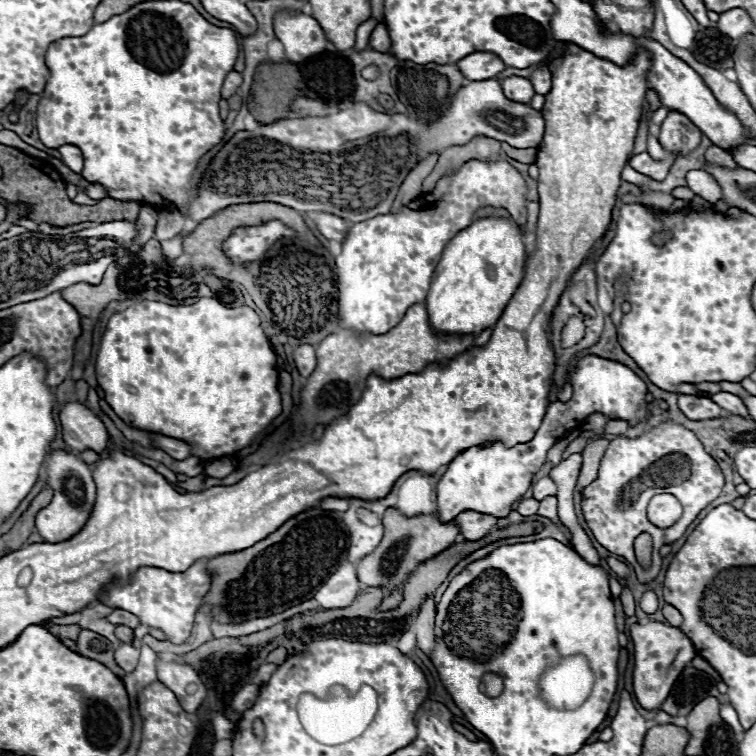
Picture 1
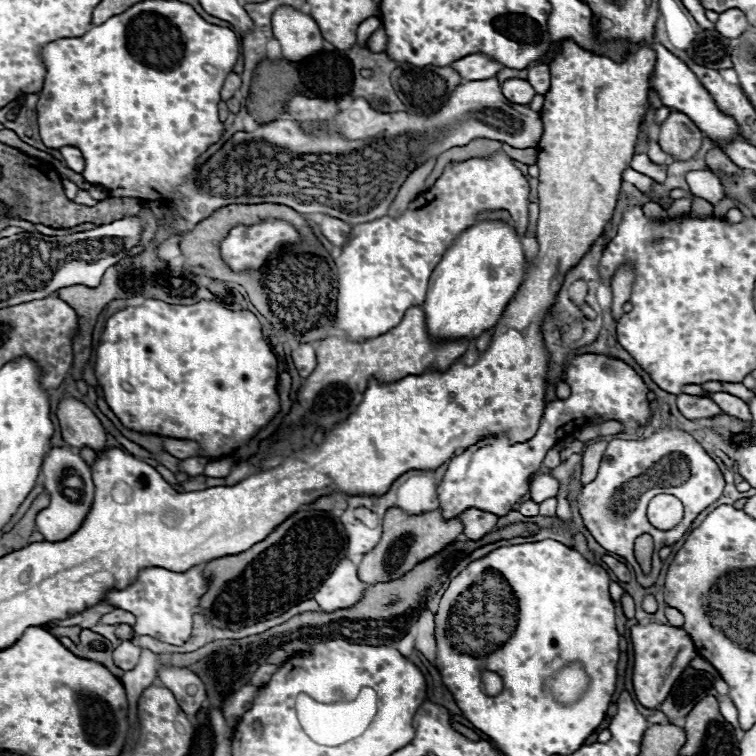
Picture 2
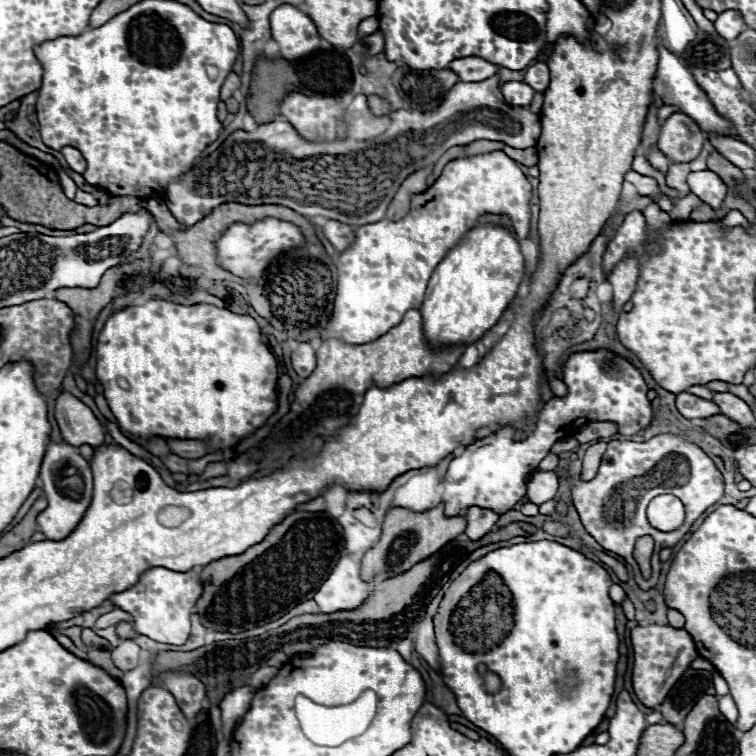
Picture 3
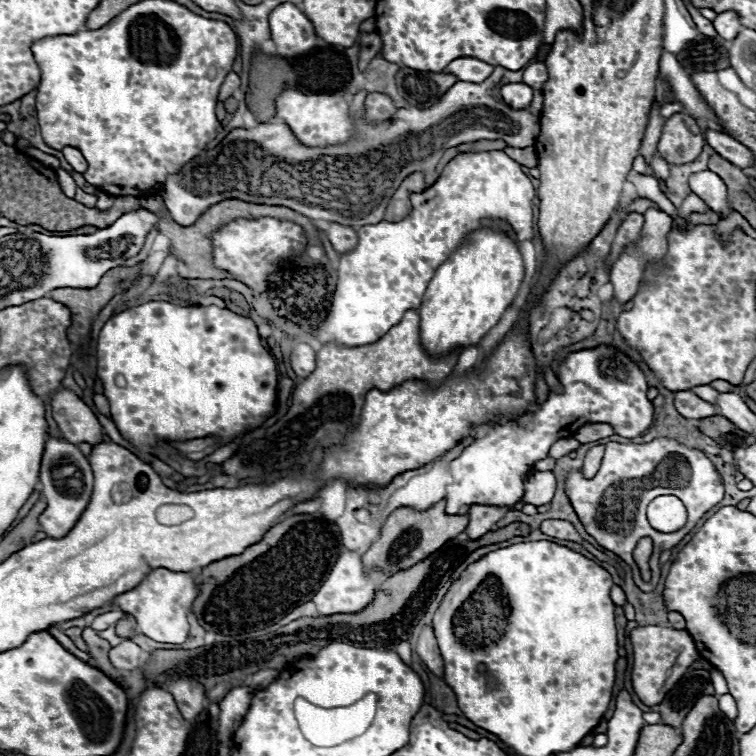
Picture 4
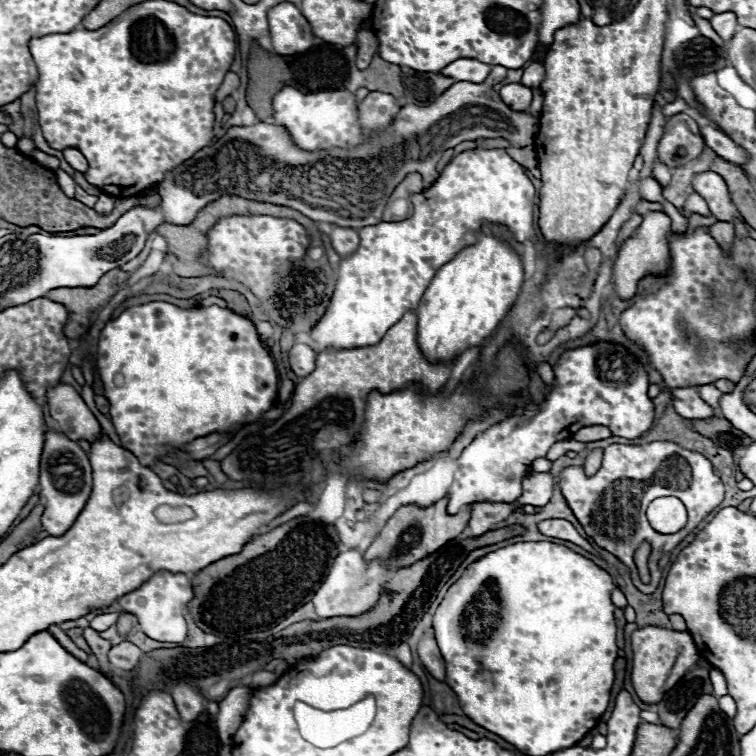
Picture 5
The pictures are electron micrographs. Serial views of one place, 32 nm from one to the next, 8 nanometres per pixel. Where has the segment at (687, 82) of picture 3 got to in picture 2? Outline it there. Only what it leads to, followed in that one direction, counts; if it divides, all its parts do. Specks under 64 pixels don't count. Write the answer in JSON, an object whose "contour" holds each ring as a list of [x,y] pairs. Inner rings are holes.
{"contour":[[[652,44],[656,54],[658,54],[658,60],[656,60],[656,68],[652,72],[652,88],[660,94],[664,106],[670,106],[678,112],[684,112],[708,138],[716,140],[716,142],[724,142],[724,140],[740,140],[740,132],[738,132],[738,126],[736,122],[722,114],[718,110],[718,106],[714,104],[714,100],[710,98],[710,94],[706,92],[706,88],[698,82],[696,74],[678,58],[674,56],[672,52],[668,52],[662,44]]]}

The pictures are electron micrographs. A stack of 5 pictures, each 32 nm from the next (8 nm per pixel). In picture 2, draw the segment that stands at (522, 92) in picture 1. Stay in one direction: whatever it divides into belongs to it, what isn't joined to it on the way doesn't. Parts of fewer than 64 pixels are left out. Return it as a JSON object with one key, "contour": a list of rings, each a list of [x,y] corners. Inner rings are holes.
{"contour":[[[516,78],[502,82],[502,92],[506,100],[512,104],[530,104],[536,94],[526,80],[516,80]]]}

